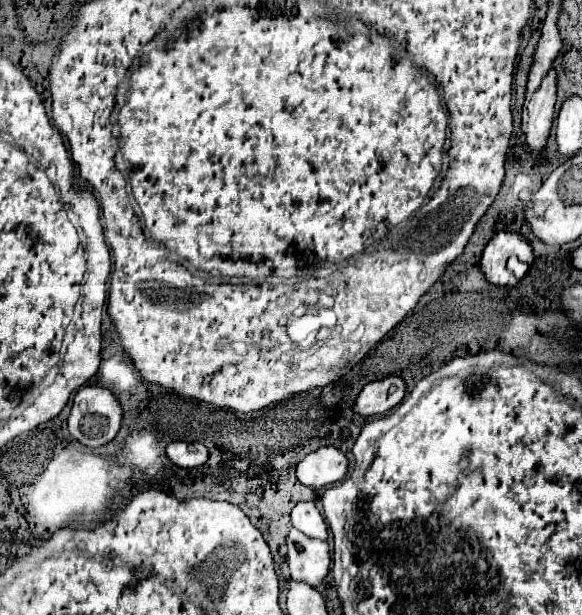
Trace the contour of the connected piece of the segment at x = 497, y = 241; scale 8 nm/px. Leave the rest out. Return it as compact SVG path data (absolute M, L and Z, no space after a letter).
M498 231L486 245L482 253L480 267L486 275L486 279L494 285L516 285L518 279L512 271L508 271L506 261L508 257L516 255L520 261L534 263L534 251L528 239L524 239L520 233L514 231Z

